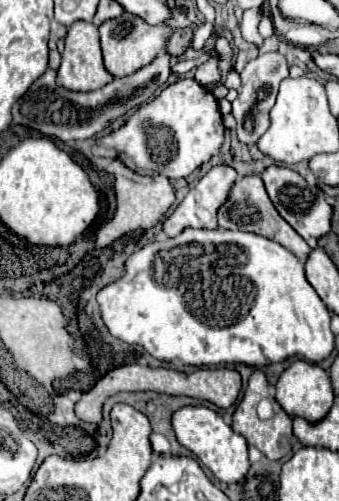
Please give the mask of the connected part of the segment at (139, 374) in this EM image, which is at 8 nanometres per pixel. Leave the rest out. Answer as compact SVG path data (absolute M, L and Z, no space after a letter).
M132 363L132 365L122 365L122 367L112 369L88 393L84 393L82 399L76 403L76 415L88 423L100 423L104 401L118 391L156 391L156 393L166 393L166 395L188 395L188 397L212 401L216 407L230 407L238 399L240 389L242 389L242 379L236 369L226 369L226 367L200 369L200 371L186 375L186 373L178 373L178 371L164 369L164 367L152 369L152 367L142 367L138 363Z

